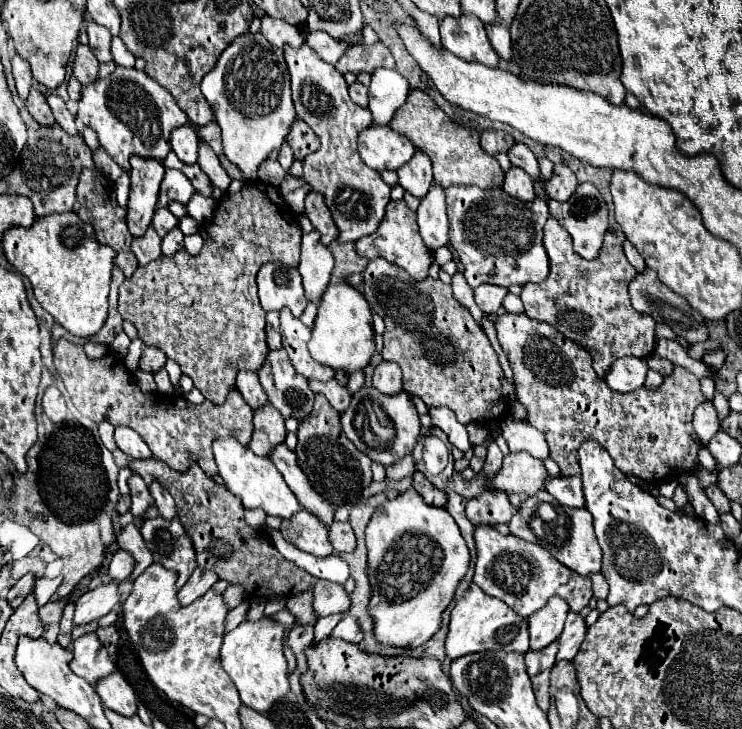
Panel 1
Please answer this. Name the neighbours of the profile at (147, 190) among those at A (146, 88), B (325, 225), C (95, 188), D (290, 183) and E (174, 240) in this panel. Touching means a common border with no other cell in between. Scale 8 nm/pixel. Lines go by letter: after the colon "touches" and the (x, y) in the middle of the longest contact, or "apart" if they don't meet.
A: touches (141, 157)
B: apart
C: touches (126, 223)
D: apart
E: apart

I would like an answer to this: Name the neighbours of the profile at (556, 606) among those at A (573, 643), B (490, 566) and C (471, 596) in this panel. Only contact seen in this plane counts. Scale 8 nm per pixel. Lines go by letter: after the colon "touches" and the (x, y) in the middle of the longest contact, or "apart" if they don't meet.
A: touches (563, 625)
B: touches (548, 600)
C: touches (528, 633)

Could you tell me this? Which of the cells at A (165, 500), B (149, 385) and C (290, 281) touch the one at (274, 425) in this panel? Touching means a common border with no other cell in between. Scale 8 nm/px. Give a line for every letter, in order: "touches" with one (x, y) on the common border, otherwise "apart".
A: apart
B: apart
C: apart

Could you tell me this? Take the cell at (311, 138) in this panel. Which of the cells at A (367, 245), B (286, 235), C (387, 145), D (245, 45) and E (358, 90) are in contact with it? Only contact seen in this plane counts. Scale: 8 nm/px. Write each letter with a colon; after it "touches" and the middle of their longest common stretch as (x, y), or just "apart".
A: apart
B: apart
C: apart
D: touches (289, 129)
E: apart

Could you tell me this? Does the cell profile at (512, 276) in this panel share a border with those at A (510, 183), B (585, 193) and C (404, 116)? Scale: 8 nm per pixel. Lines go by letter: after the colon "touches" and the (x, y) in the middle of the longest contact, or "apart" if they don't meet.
A: touches (516, 196)
B: touches (548, 208)
C: touches (473, 185)

